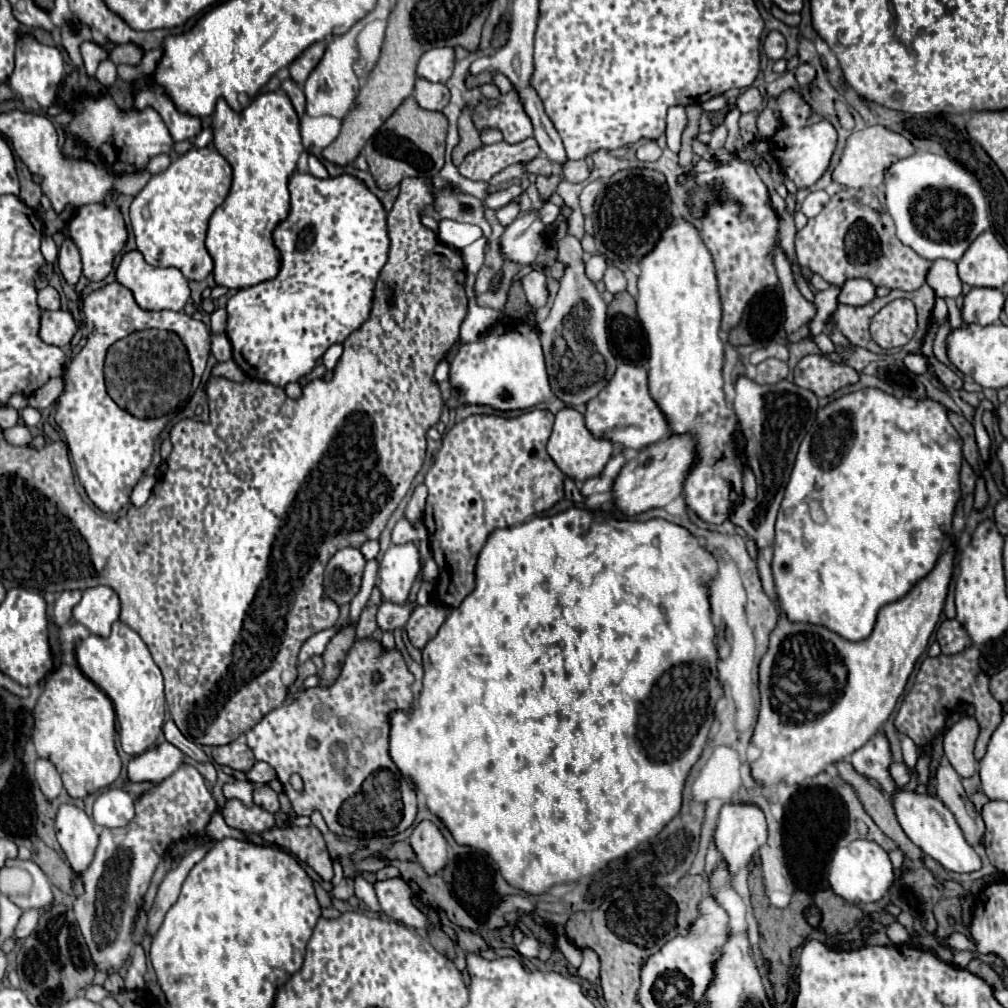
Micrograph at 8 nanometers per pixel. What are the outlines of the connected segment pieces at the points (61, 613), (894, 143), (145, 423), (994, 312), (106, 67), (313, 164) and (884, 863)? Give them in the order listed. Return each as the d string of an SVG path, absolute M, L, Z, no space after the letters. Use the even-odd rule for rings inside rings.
M65 590L61 594L61 598L55 602L53 608L53 618L55 624L61 628L65 622L71 620L71 610L75 608L75 604L81 600L81 590Z
M869 126L859 132L853 132L847 138L841 162L833 170L833 180L841 182L845 186L851 186L851 188L877 188L885 180L887 166L891 166L891 162L897 162L899 158L907 158L911 154L915 154L915 146L907 138L887 130L885 126Z
M113 282L107 284L89 296L83 298L83 314L85 326L89 330L87 344L81 352L67 364L65 370L65 390L59 396L59 406L55 414L55 422L65 434L65 442L70 452L76 475L83 484L91 502L107 514L119 512L125 504L129 504L129 494L139 478L143 478L147 466L151 464L153 440L159 436L172 414L160 418L131 418L127 410L119 410L111 398L107 398L107 390L103 390L103 354L107 354L107 346L115 342L115 338L123 338L123 334L133 334L135 330L143 330L143 326L159 326L159 330L175 330L183 342L187 342L187 354L191 354L193 394L201 384L201 377L207 365L207 356L213 352L219 362L231 358L231 342L225 334L209 334L201 320L189 318L185 312L161 310L147 312L141 310L125 286Z
M973 288L967 296L965 296L965 304L963 304L963 322L965 324L993 324L999 320L999 314L1003 310L1003 302L1005 296L999 288Z
M103 60L103 62L99 64L99 70L101 70L99 80L101 80L101 84L103 84L103 86L111 86L111 84L115 84L117 68L115 68L115 64L113 64L111 60Z
M305 150L305 152L307 152L307 158L309 158L309 160L307 160L307 162L309 162L309 172L311 172L313 176L317 176L317 178L327 178L329 172L325 170L325 166L323 166L309 150Z
M855 840L849 844L839 844L831 858L829 866L829 884L835 894L845 898L847 902L877 902L893 884L893 864L887 852L869 840Z

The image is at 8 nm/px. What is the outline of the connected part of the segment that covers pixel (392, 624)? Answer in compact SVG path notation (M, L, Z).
M419 573L411 589L410 605L383 602L383 604L379 606L379 612L377 612L377 628L379 628L379 630L387 632L387 630L395 630L395 628L403 628L403 626L405 626L405 622L409 620L412 611L416 607L416 594L422 582L422 574Z

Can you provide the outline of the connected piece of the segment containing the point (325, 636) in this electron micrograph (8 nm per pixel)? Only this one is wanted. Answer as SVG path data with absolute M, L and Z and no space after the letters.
M329 628L329 630L321 630L317 634L313 634L303 646L301 646L301 652L299 652L299 662L307 662L311 656L315 654L323 654L327 642L333 638L333 634L337 634L335 628Z

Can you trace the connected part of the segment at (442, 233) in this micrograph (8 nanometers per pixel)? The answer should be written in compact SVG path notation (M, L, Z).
M443 218L443 220L437 222L437 234L439 234L441 242L461 250L461 248L469 246L471 242L475 242L481 236L481 228Z

